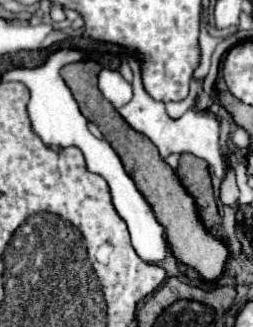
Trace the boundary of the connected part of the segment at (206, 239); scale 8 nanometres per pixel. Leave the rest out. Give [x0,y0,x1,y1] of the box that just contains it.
[60,60,228,280]

